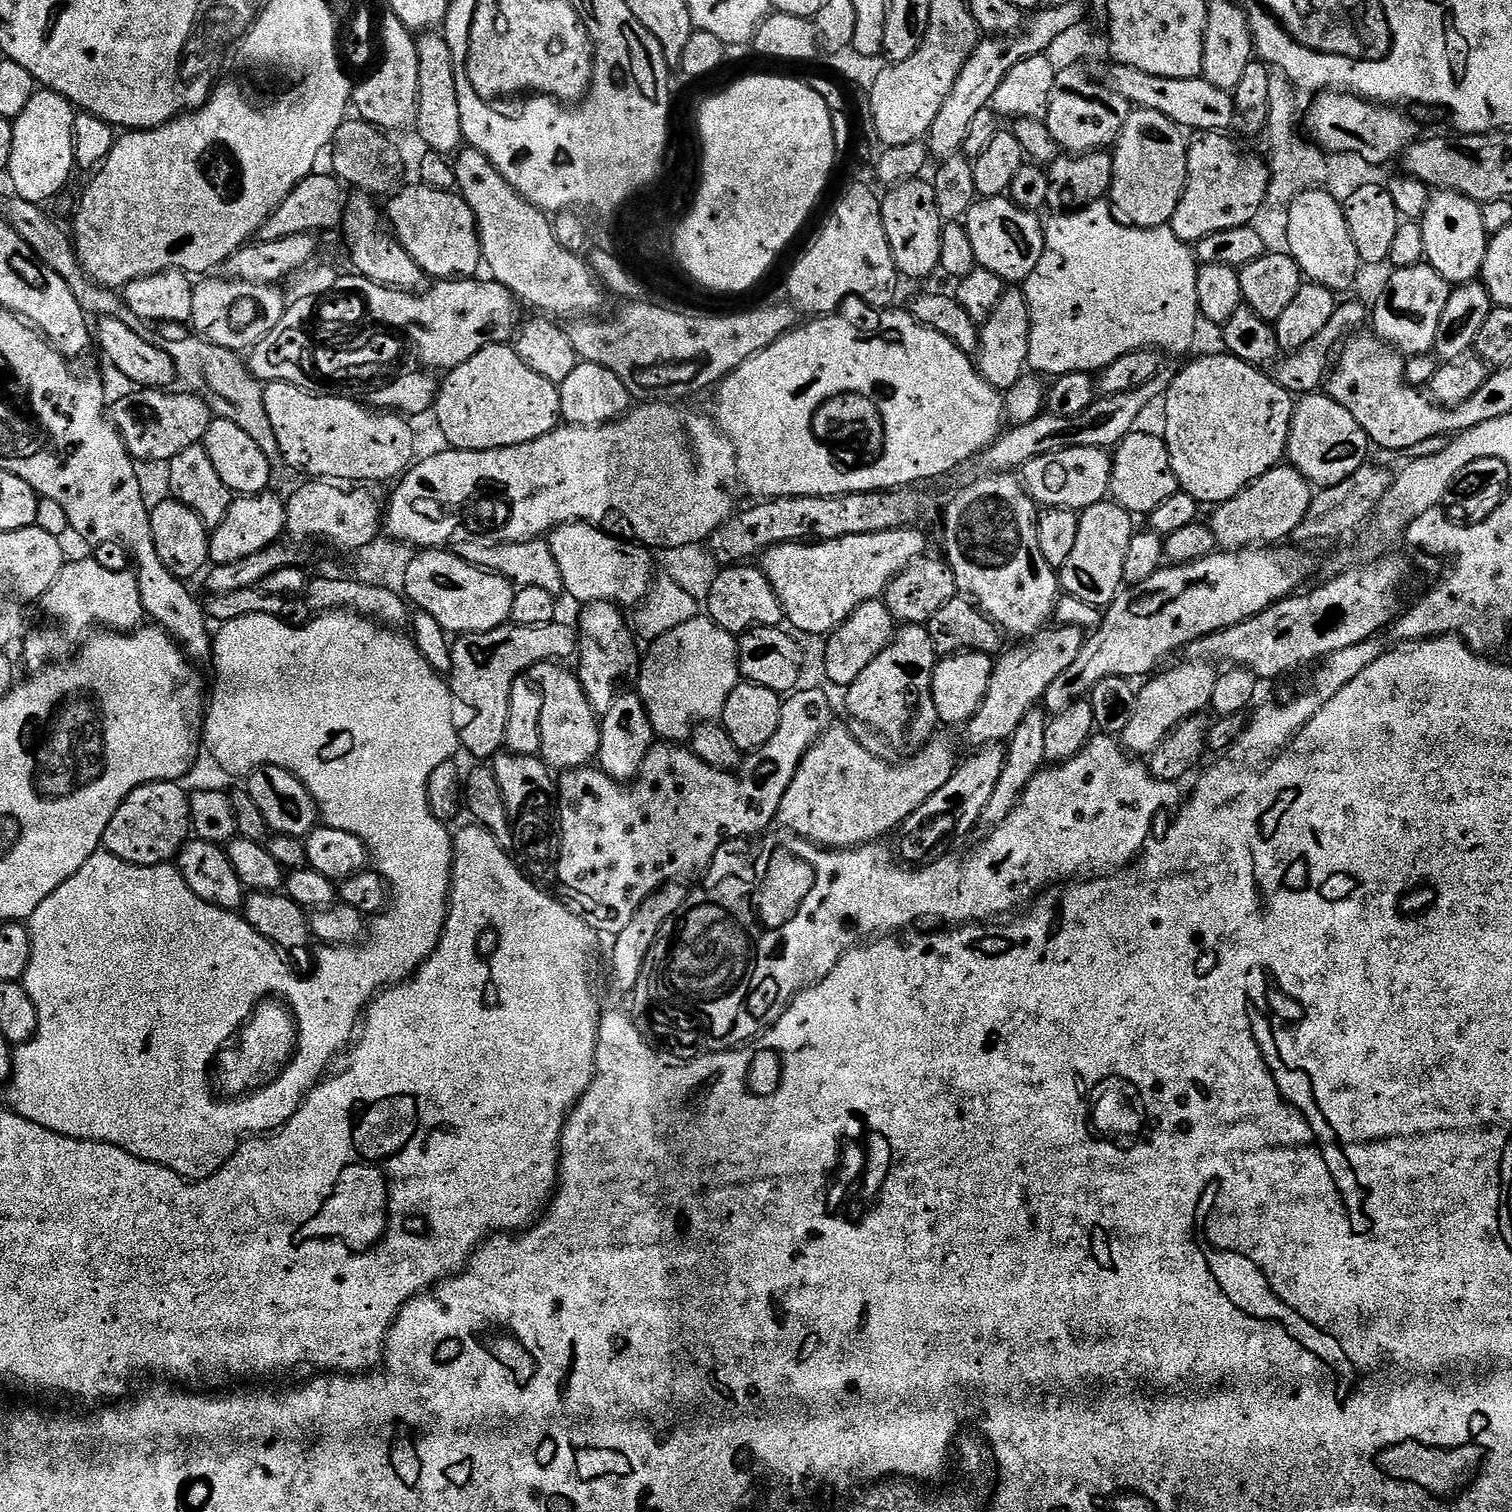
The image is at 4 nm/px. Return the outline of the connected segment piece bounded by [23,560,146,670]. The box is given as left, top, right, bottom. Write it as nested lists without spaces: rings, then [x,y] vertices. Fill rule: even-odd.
[[[96,560],[65,563],[54,586],[46,590],[43,604],[45,614],[56,621],[52,628],[44,628],[41,632],[32,632],[28,637],[23,637],[24,660],[32,670],[39,670],[49,662],[63,661],[69,655],[68,647],[72,640],[83,641],[97,626],[127,634],[135,632],[146,620],[140,597],[140,583],[136,581],[135,571],[115,572],[112,568],[103,568]]]

